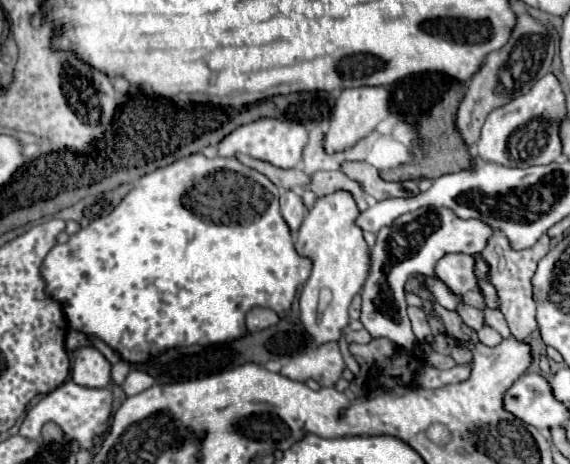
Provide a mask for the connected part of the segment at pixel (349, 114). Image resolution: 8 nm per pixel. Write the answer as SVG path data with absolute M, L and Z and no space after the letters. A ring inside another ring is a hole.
M357 87L357 89L343 89L335 101L335 107L329 117L329 129L323 137L323 151L325 153L341 153L351 149L361 137L367 137L379 121L389 115L389 93L383 87Z

